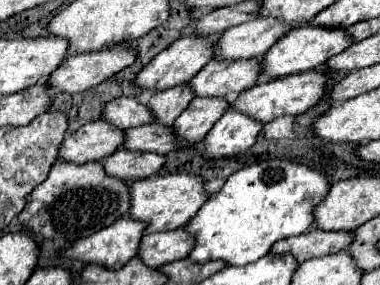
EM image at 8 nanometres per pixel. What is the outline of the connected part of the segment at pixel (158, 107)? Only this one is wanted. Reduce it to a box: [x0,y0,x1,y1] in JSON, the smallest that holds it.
[149,84,195,126]

